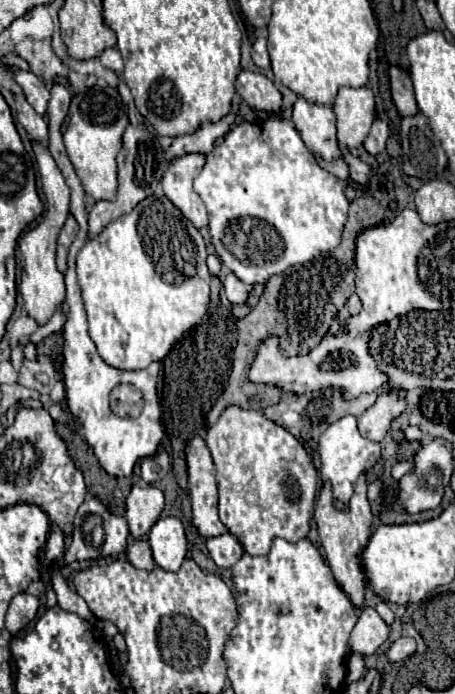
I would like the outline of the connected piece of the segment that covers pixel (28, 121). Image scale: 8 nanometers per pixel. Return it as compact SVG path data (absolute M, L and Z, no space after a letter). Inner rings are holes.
M16 94L14 102L16 102L16 110L18 110L18 122L26 128L30 140L40 140L40 142L48 144L48 124L46 124L46 120L40 114L34 112L34 108L28 104L24 94Z

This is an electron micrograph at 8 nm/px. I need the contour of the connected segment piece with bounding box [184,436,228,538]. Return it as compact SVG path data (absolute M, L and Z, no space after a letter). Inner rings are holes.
M200 436L192 438L184 452L188 466L188 486L190 486L194 526L204 538L226 534L228 528L218 518L216 468L204 438Z

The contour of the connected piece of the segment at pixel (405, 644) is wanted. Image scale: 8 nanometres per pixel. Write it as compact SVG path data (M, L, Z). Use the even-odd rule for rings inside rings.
M398 638L398 640L390 646L390 650L386 652L386 658L388 658L388 662L400 662L400 660L408 658L408 656L414 654L414 652L416 652L416 642L414 642L414 638Z

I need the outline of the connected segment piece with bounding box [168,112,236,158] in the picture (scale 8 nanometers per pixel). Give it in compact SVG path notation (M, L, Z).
M228 112L228 114L226 114L222 120L218 120L218 122L206 122L206 124L202 124L196 132L178 136L178 138L174 140L174 144L170 146L170 150L168 150L168 156L170 156L170 158L176 158L176 156L180 156L180 154L190 154L190 152L210 154L214 142L216 142L218 138L226 136L226 132L230 130L230 126L234 124L234 118L236 118L236 114L234 114L234 112Z

